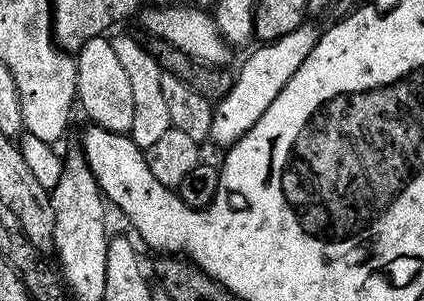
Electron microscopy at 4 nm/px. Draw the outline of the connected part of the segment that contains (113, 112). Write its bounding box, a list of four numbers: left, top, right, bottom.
[77,37,133,135]

